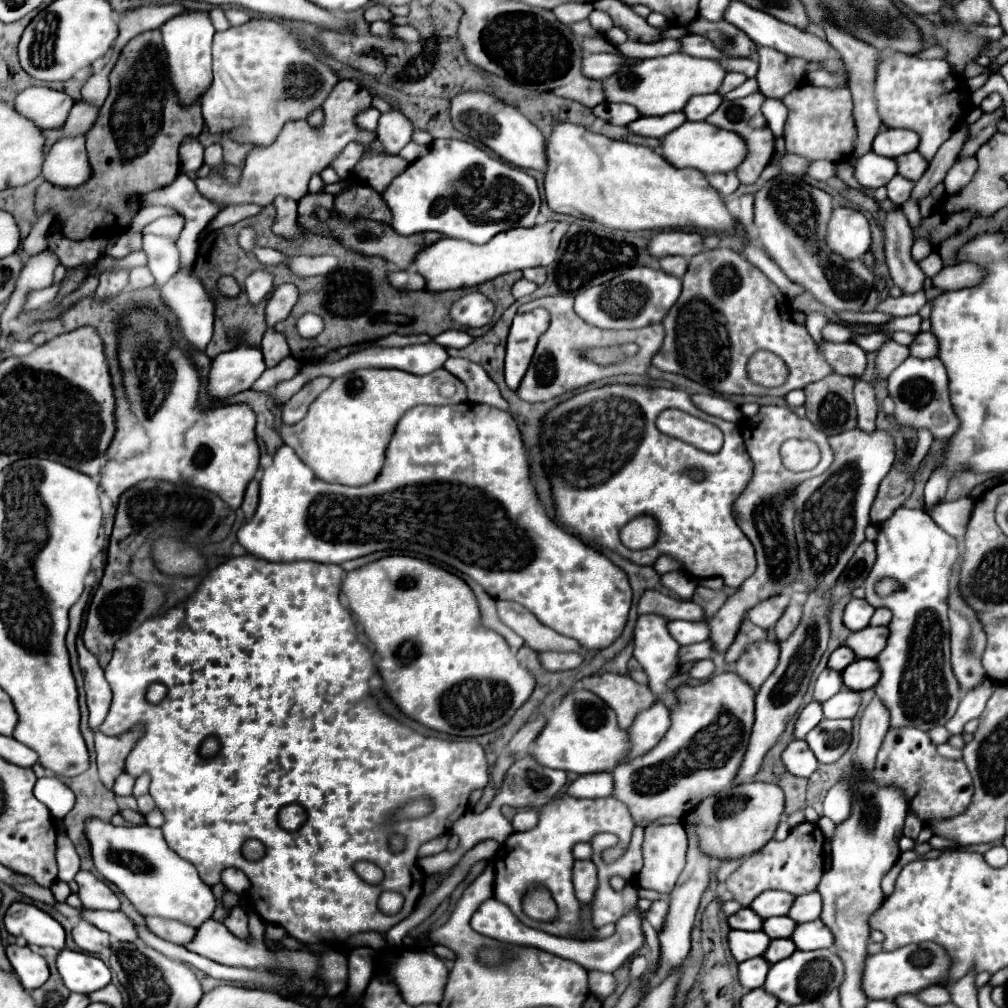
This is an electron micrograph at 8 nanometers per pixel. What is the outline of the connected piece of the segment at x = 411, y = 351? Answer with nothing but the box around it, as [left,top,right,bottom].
[270,344,448,404]

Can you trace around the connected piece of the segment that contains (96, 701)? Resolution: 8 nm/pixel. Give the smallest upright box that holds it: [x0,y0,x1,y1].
[76,640,112,732]

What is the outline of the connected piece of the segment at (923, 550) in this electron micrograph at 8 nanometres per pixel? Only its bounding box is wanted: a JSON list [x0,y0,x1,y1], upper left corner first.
[864,506,962,732]

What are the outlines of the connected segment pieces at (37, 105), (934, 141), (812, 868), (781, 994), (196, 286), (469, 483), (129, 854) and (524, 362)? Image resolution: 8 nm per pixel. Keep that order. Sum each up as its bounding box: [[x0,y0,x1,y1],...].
[[14,86,74,128],[876,54,966,160],[726,824,824,906],[764,948,844,1006],[162,266,214,350],[238,404,632,650],[84,818,216,928],[506,308,550,390]]

